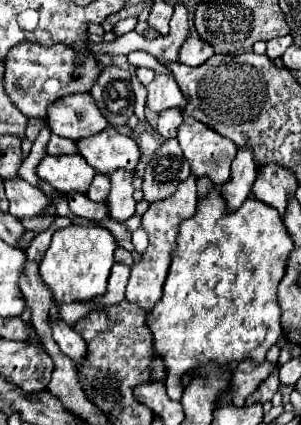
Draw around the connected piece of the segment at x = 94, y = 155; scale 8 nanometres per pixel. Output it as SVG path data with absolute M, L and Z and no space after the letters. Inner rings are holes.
M111 126L95 136L79 140L77 148L85 156L87 164L99 174L111 174L119 168L135 170L141 156L135 140L131 136L119 134Z

